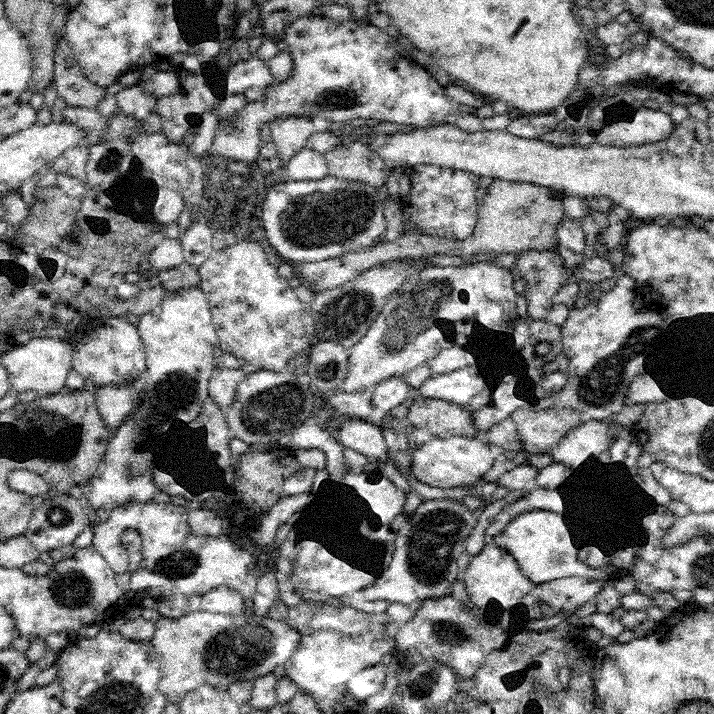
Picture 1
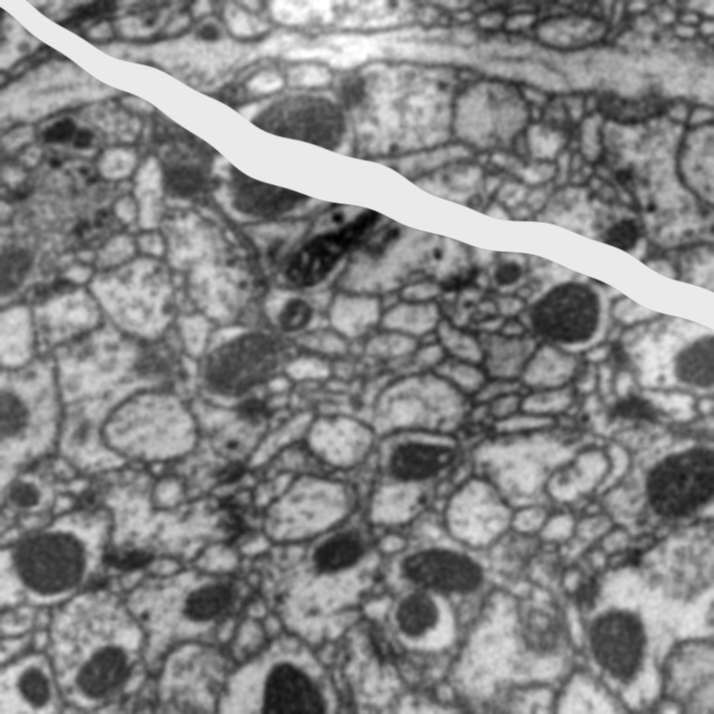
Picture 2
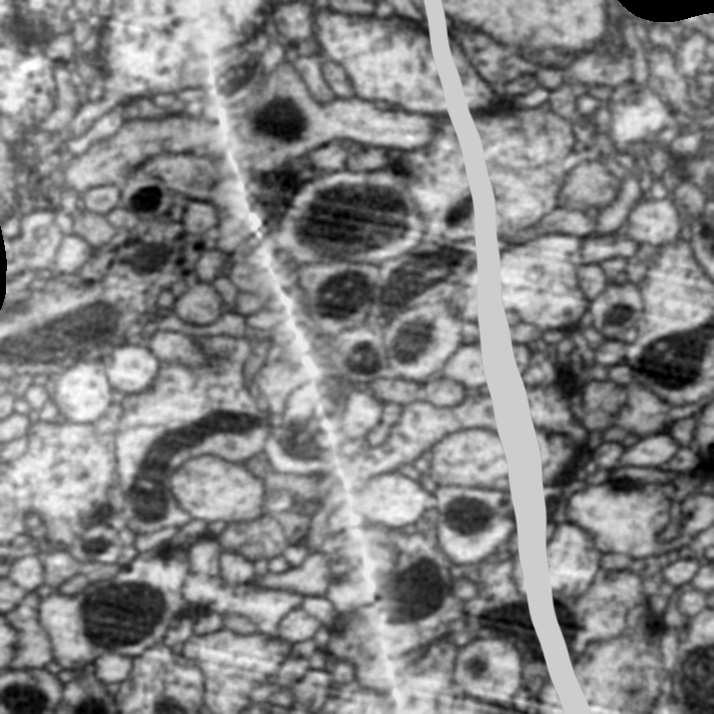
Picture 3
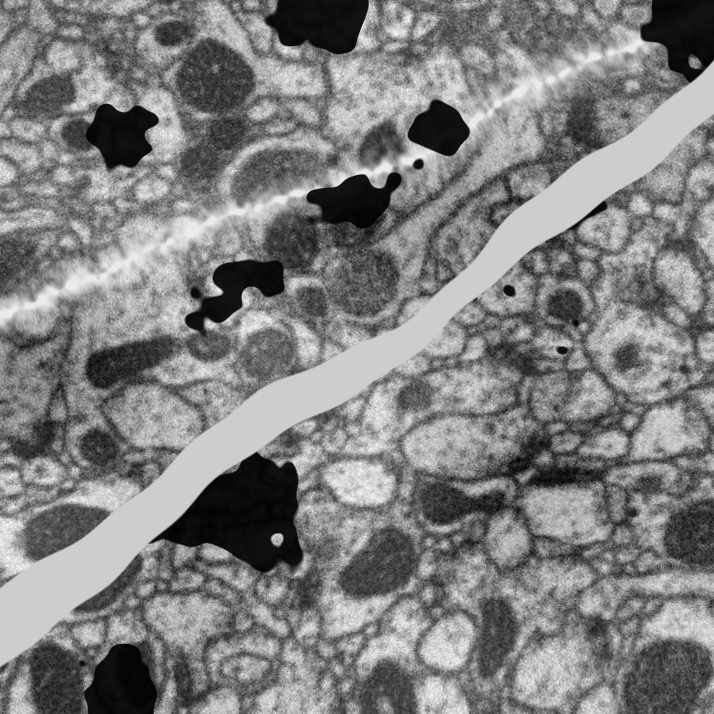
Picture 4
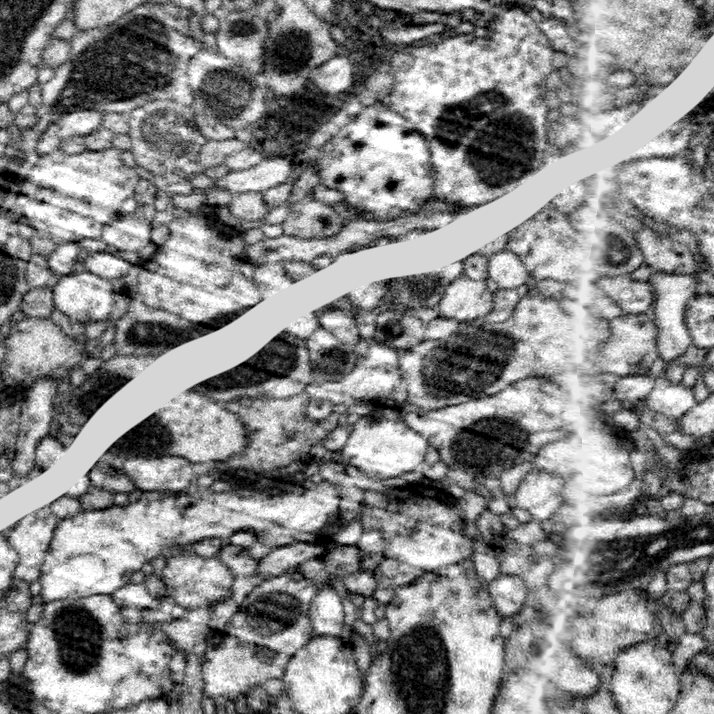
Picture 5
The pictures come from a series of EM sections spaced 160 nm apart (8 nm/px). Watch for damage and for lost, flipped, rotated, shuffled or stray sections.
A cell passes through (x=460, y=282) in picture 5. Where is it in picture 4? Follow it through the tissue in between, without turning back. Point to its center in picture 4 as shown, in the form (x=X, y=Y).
(x=444, y=337)

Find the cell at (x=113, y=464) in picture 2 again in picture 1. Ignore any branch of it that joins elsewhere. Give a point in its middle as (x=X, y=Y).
(x=116, y=403)

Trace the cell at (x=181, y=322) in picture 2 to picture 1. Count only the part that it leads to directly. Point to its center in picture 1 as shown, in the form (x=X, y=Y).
(x=222, y=390)

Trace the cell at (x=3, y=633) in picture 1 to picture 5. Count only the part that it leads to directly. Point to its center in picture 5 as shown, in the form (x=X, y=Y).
(x=32, y=538)

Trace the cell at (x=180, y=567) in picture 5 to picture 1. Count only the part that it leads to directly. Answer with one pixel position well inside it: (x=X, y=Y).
(x=202, y=648)

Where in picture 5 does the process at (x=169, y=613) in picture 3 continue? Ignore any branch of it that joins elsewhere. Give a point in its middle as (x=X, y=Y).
(x=94, y=554)

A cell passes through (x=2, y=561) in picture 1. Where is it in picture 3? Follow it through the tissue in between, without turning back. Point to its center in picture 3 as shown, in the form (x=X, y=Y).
(x=60, y=568)

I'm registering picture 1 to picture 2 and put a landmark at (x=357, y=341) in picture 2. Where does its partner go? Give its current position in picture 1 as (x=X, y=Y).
(x=394, y=398)

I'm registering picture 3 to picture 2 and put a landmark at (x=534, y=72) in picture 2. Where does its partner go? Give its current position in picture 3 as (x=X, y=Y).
(x=632, y=152)

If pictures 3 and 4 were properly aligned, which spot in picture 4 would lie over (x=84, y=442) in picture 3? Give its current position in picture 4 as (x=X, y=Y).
(x=32, y=367)

